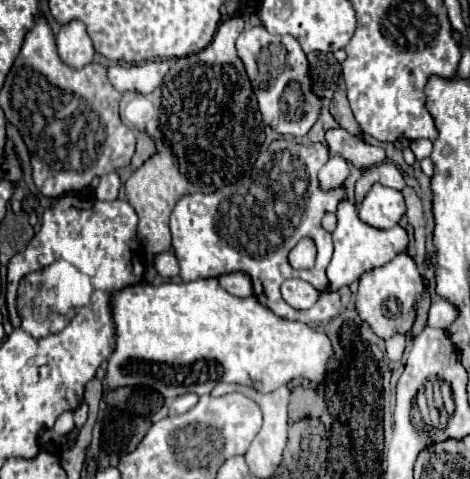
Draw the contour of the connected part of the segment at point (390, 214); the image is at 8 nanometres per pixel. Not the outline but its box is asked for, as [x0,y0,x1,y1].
[358,183,406,229]

